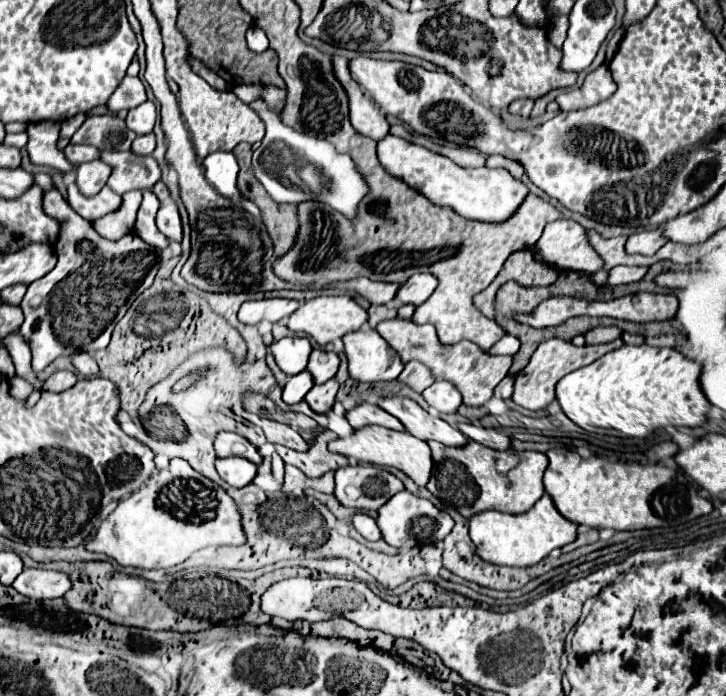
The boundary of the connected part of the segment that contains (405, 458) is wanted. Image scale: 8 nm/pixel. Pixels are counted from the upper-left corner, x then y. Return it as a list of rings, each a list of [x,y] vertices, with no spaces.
[[[368,426],[368,428],[360,428],[354,430],[350,436],[346,438],[336,438],[328,444],[328,450],[344,454],[344,456],[352,456],[358,462],[368,462],[368,464],[378,464],[378,466],[394,466],[398,470],[402,470],[406,476],[410,476],[418,486],[424,486],[430,478],[430,470],[432,470],[432,456],[430,456],[430,448],[424,440],[408,434],[408,432],[396,432],[396,430],[388,430],[382,426]]]

